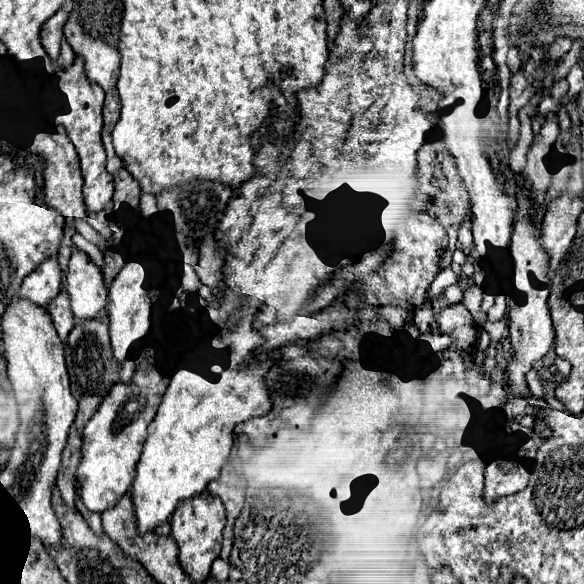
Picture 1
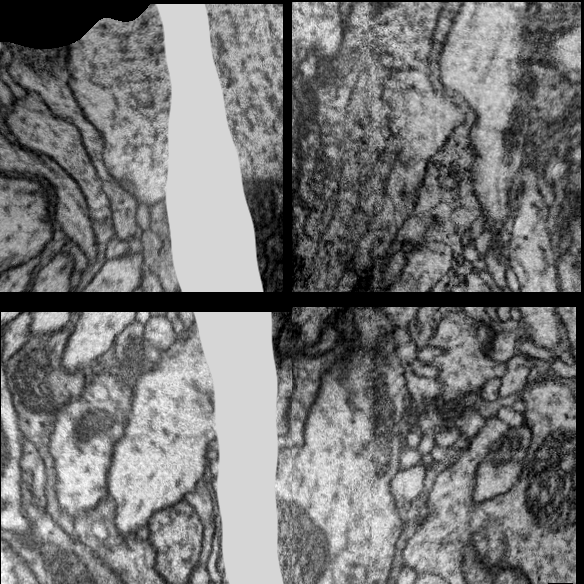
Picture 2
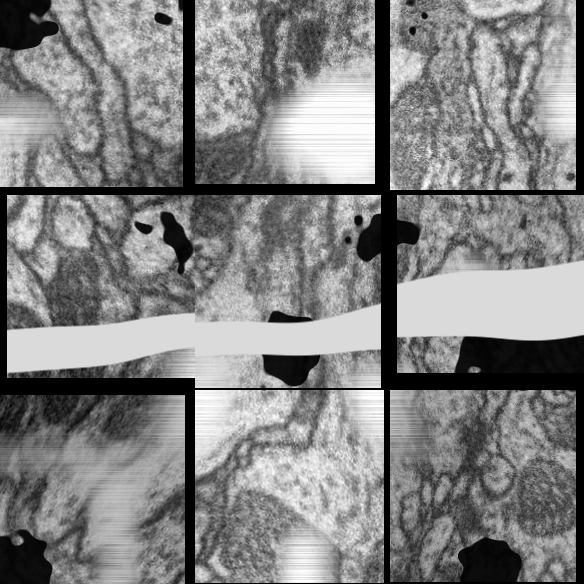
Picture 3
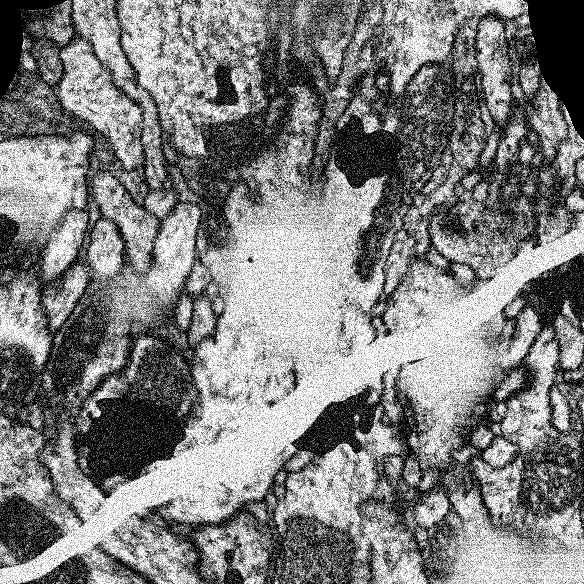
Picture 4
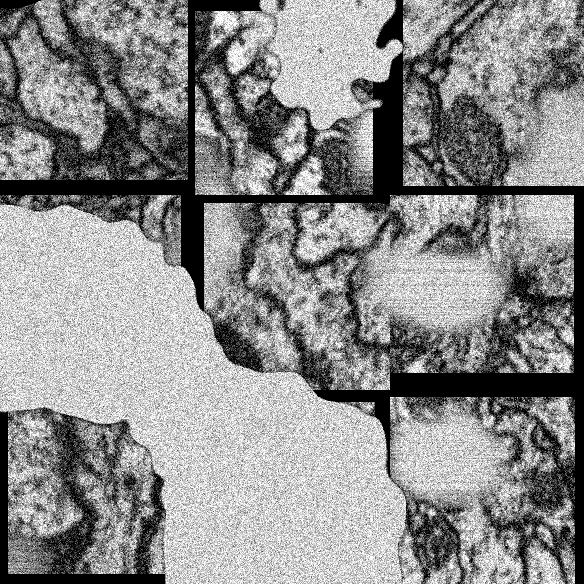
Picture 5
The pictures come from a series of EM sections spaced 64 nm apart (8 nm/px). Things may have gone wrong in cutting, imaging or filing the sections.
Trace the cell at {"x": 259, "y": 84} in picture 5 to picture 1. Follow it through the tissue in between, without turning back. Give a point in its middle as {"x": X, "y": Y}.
{"x": 60, "y": 310}

